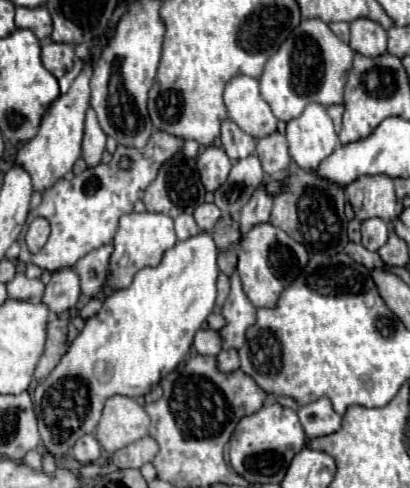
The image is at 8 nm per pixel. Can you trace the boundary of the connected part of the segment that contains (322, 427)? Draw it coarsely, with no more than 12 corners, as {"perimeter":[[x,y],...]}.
{"perimeter":[[328,398],[298,410],[308,438],[332,434],[342,416]]}

